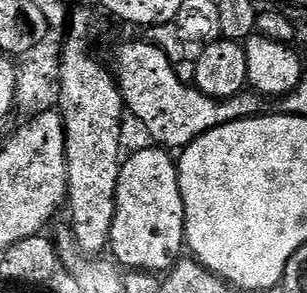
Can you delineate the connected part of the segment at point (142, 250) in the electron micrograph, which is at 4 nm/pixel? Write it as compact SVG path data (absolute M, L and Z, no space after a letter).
M148 147L134 153L129 160L127 157L120 165L120 174L116 177L110 252L116 255L118 263L128 268L152 272L148 274L164 274L181 255L180 248L182 252L185 247L184 210L180 202L178 168L173 157L161 147Z

